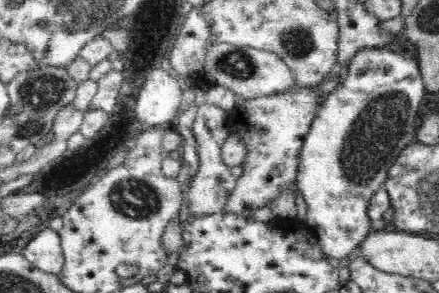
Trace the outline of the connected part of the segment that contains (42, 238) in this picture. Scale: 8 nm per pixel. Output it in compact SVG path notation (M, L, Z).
M46 227L36 233L23 248L22 253L43 272L57 276L62 271L64 259L61 238L52 227Z

